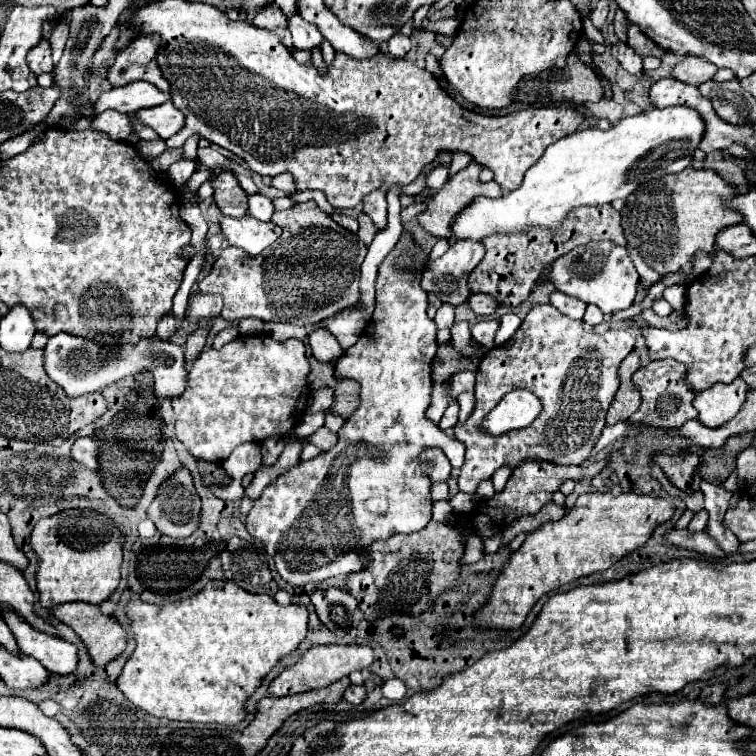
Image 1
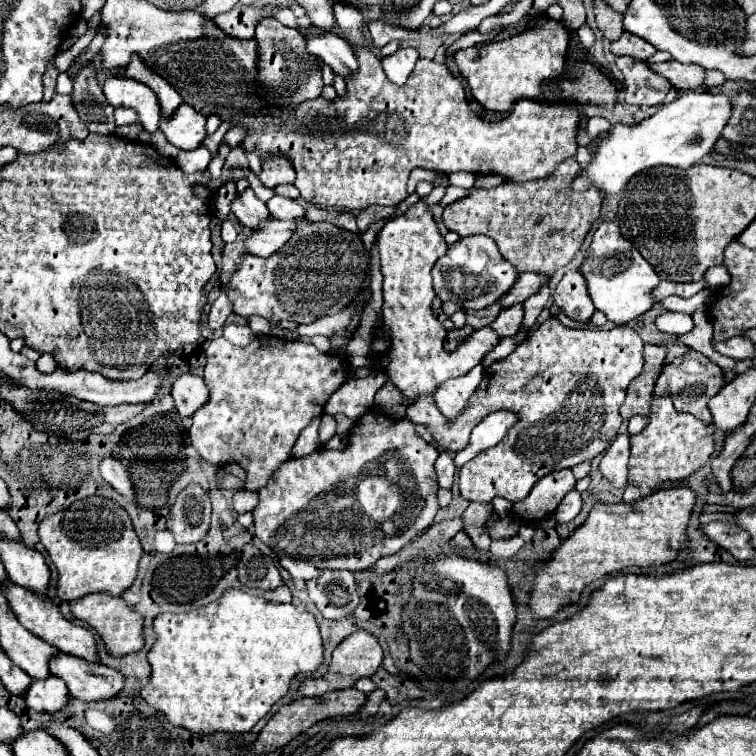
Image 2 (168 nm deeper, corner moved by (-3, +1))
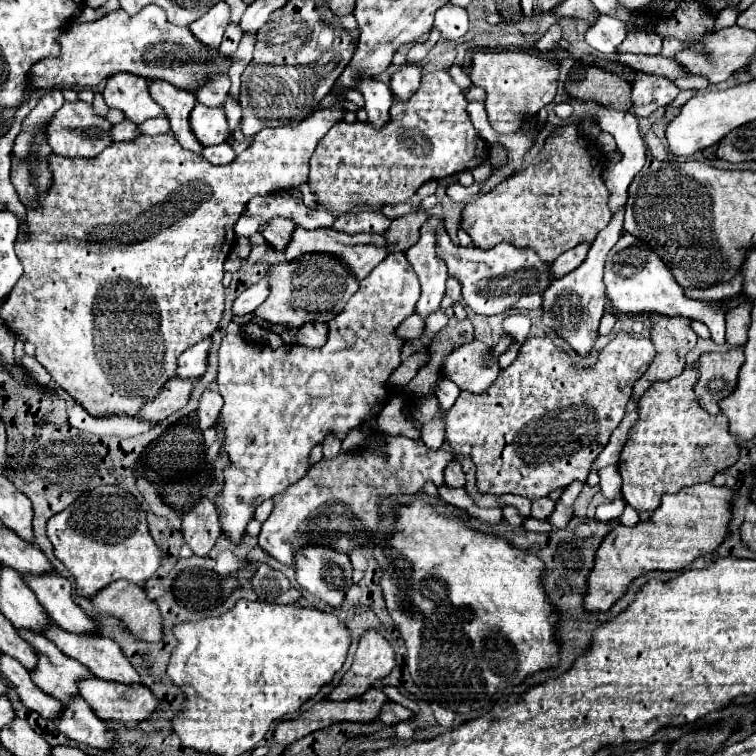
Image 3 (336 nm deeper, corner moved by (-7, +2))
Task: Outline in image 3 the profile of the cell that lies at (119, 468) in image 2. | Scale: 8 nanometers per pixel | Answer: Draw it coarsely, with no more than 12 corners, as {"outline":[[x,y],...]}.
{"outline":[[137,477],[137,489],[155,515],[167,517],[179,529],[175,509],[167,507],[145,477]]}

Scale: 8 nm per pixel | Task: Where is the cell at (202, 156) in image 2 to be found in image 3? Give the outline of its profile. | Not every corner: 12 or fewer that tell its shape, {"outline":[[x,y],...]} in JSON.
{"outline":[[229,143],[203,147],[201,157],[211,165],[227,165],[235,159]]}

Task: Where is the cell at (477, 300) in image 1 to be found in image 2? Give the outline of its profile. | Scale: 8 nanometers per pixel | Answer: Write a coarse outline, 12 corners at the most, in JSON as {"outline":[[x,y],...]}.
{"outline":[[543,272],[521,274],[499,302],[507,308],[537,294],[551,276]]}

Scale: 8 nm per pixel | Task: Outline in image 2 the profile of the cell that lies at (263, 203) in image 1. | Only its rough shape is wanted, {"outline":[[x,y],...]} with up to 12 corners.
{"outline":[[273,196],[267,208],[277,220],[305,218],[297,200]]}

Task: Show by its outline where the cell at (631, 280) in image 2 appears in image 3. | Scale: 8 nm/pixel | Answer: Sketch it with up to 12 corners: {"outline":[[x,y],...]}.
{"outline":[[619,239],[605,289],[619,313],[703,321],[725,345],[725,309],[683,295],[641,241]]}

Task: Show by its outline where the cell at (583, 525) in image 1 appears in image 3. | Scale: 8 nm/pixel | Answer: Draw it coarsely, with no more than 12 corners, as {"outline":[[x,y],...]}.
{"outline":[[735,491],[663,495],[595,551],[583,605],[607,611],[647,571],[721,545]]}

